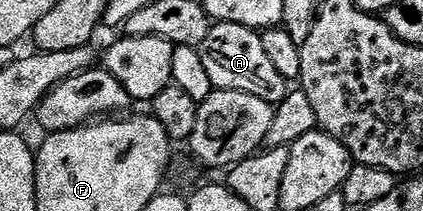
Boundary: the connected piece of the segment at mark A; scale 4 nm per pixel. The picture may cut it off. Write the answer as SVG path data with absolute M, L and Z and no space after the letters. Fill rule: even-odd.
M215 23L208 38L204 38L200 51L204 58L204 67L208 69L208 78L212 78L215 89L256 94L256 98L264 98L264 102L275 106L281 104L286 97L288 82L276 71L276 66L272 66L264 51L262 37L255 29Z

